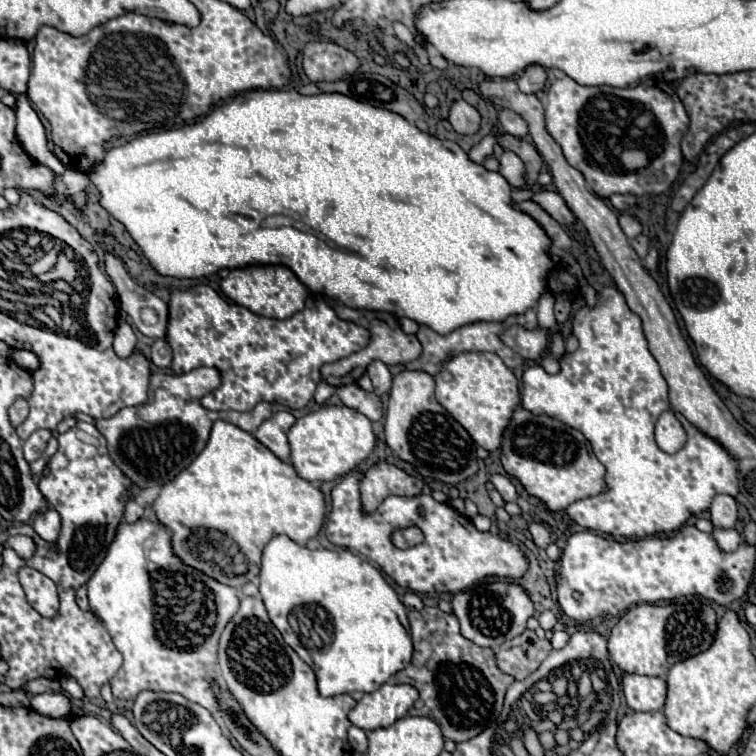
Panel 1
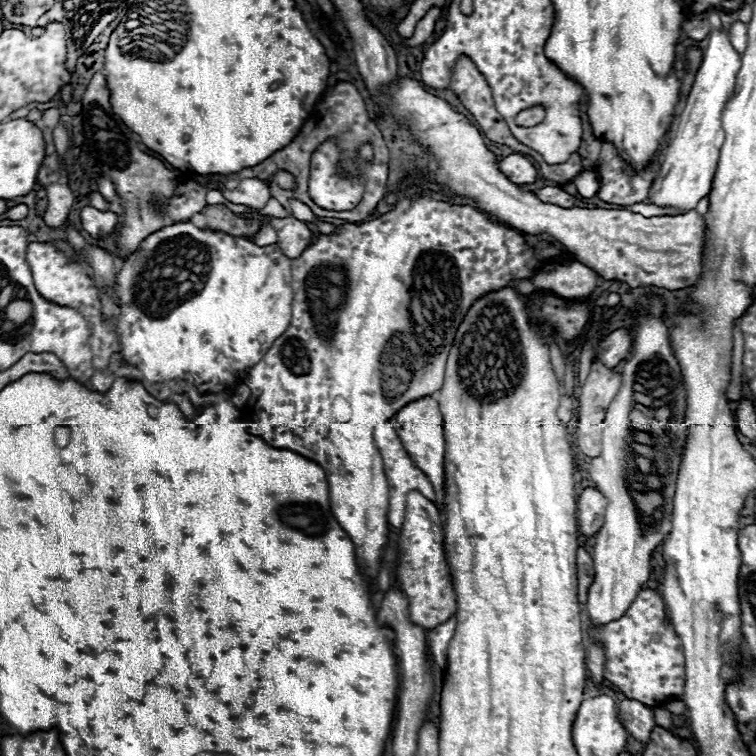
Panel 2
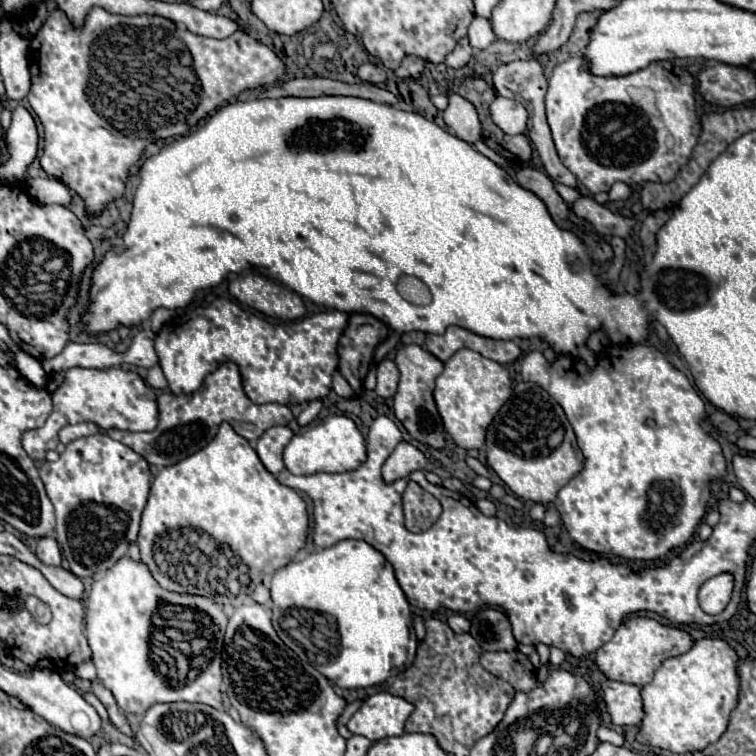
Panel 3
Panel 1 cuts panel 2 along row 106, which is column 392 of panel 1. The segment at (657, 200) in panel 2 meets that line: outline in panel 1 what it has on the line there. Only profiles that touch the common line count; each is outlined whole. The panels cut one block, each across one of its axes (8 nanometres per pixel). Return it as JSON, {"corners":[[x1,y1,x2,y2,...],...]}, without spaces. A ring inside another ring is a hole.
{"corners":[[382,684,378,690,364,694,348,718,362,730,386,728,404,718,416,700,418,690,410,684]]}

